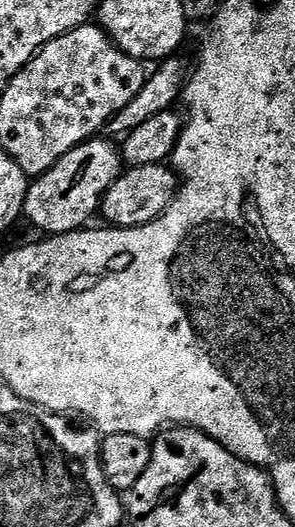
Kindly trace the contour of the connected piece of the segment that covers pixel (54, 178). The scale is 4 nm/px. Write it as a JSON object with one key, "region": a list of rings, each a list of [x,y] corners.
{"region":[[[96,136],[82,142],[61,156],[61,160],[57,160],[49,172],[38,175],[28,185],[23,218],[31,221],[37,229],[44,230],[42,233],[47,236],[84,229],[90,223],[87,221],[100,213],[104,196],[125,169],[120,147],[106,140],[111,141]]]}

